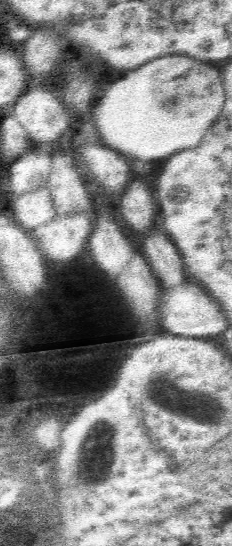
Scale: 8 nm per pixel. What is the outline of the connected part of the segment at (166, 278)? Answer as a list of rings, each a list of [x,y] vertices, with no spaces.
[[[162,230],[160,233],[154,231],[148,237],[144,237],[142,255],[146,257],[152,273],[160,277],[162,287],[172,289],[184,283],[185,265],[182,256],[178,253],[176,246],[168,241],[168,237]]]

